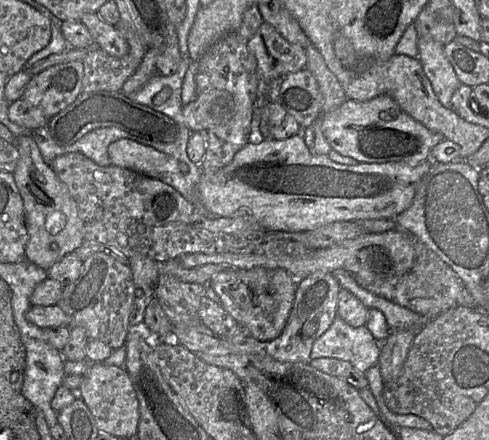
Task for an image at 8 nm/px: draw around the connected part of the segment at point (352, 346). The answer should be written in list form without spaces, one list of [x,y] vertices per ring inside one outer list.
[[[336,315],[329,329],[314,342],[310,357],[342,360],[364,373],[378,364],[380,352],[380,343],[366,325],[352,327]]]

